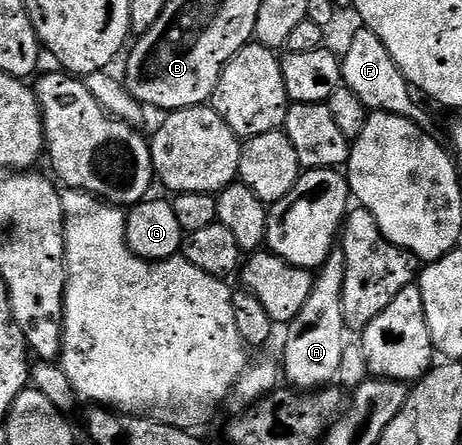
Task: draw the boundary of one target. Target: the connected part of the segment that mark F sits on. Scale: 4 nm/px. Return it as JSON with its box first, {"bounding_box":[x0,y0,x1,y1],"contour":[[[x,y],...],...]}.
{"bounding_box":[341,26,434,133],"contour":[[[363,26],[354,34],[350,48],[342,55],[341,61],[343,85],[352,90],[369,111],[396,114],[408,118],[425,132],[431,133],[434,130],[433,118],[418,106],[401,70],[393,62],[380,38],[376,37],[370,28]]]}

